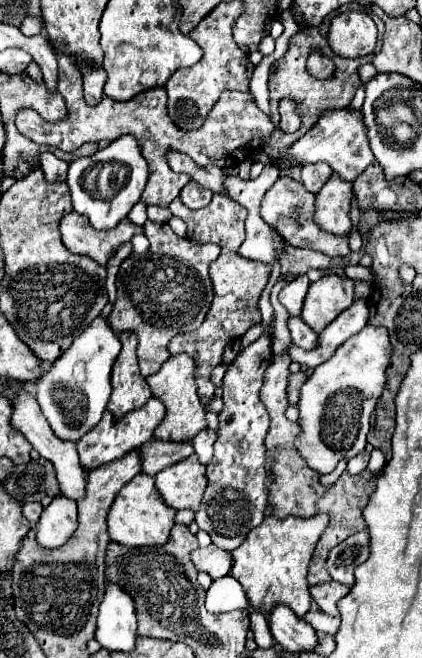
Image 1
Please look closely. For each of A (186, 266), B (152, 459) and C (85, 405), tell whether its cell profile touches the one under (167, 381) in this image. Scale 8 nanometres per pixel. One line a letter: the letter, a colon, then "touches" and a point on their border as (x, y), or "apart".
A: touches (159, 368)
B: touches (173, 440)
C: apart

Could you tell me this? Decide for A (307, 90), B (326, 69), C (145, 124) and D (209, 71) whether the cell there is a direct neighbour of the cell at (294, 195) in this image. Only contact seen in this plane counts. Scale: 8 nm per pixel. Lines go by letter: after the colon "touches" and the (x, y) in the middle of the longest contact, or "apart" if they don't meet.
A: apart
B: apart
C: apart
D: apart

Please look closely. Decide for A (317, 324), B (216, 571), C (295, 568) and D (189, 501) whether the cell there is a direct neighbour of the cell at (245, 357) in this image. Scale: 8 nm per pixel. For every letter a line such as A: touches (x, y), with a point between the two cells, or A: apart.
A: apart
B: touches (220, 547)
C: touches (248, 532)
D: touches (204, 489)

